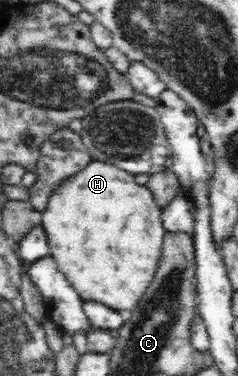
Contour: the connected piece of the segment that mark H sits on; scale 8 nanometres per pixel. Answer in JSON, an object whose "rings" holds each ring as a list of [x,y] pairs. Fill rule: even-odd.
{"rings":[[[92,160],[52,189],[46,207],[41,211],[40,227],[46,234],[51,257],[68,283],[80,293],[80,298],[102,303],[128,315],[137,308],[159,266],[166,235],[161,210],[149,188],[136,183],[134,174],[110,163]]]}

